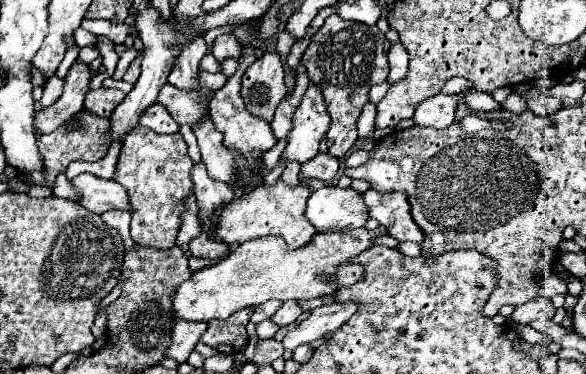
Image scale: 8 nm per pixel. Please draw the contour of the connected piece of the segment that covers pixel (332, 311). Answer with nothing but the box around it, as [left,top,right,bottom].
[282,301,358,351]

